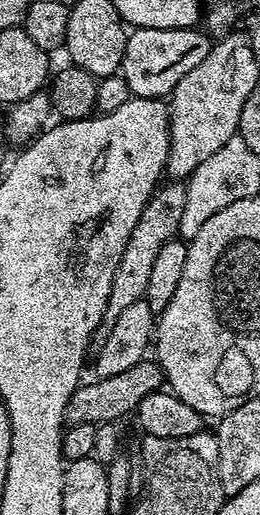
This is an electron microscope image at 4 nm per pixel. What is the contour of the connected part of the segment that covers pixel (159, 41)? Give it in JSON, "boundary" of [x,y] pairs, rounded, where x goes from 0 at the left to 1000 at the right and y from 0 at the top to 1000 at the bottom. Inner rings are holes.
{"boundary":[[[512,54],[492,66],[485,99],[462,124],[462,140],[473,142],[508,186],[631,192],[658,184],[685,153],[700,153],[715,138],[762,130],[762,122],[777,122],[777,115],[808,107],[823,85],[819,74],[781,54],[773,56]]]}

